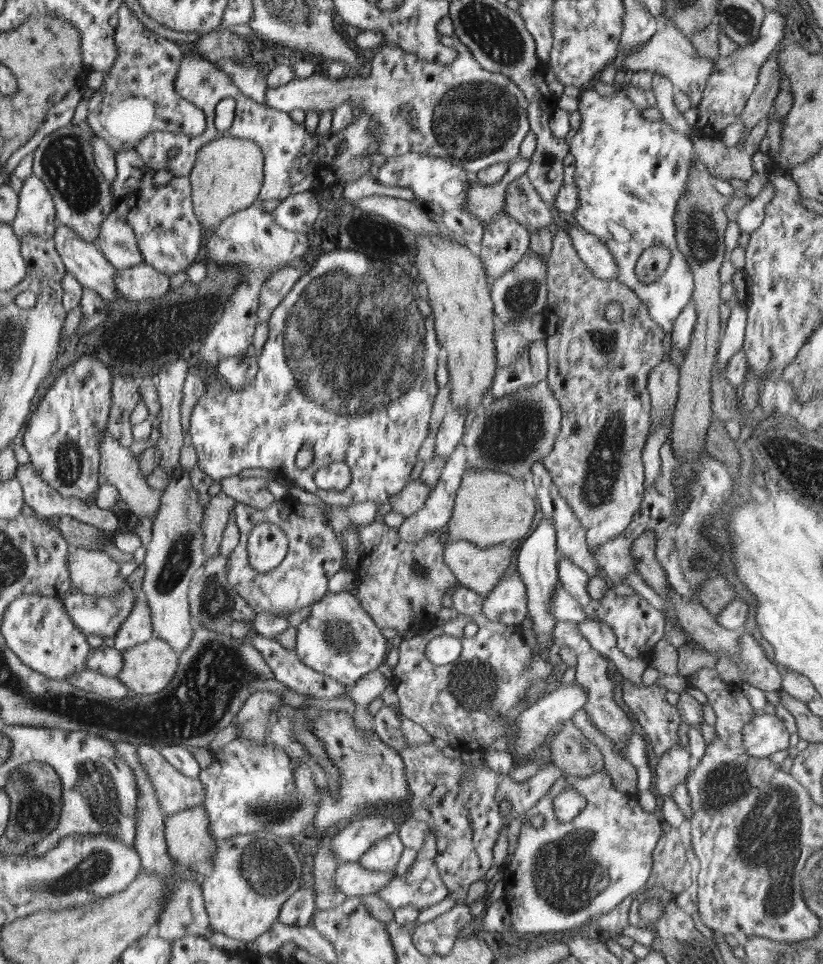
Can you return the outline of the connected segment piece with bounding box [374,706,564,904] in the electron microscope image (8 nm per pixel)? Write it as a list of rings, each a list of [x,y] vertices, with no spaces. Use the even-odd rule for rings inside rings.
[[[384,706],[374,717],[374,733],[380,742],[390,746],[404,761],[407,787],[415,800],[430,810],[433,828],[437,834],[435,863],[441,879],[449,890],[448,898],[453,904],[462,903],[467,898],[470,885],[483,879],[492,864],[492,847],[503,832],[507,832],[509,824],[531,810],[556,781],[562,780],[563,772],[554,764],[542,765],[539,771],[526,782],[514,782],[510,775],[501,775],[486,765],[479,766],[473,772],[473,779],[461,780],[463,760],[447,758],[442,749],[432,744],[406,748],[406,740],[402,738],[400,717],[402,711],[398,707]],[[508,801],[511,813],[506,818],[500,815],[500,804]]]

